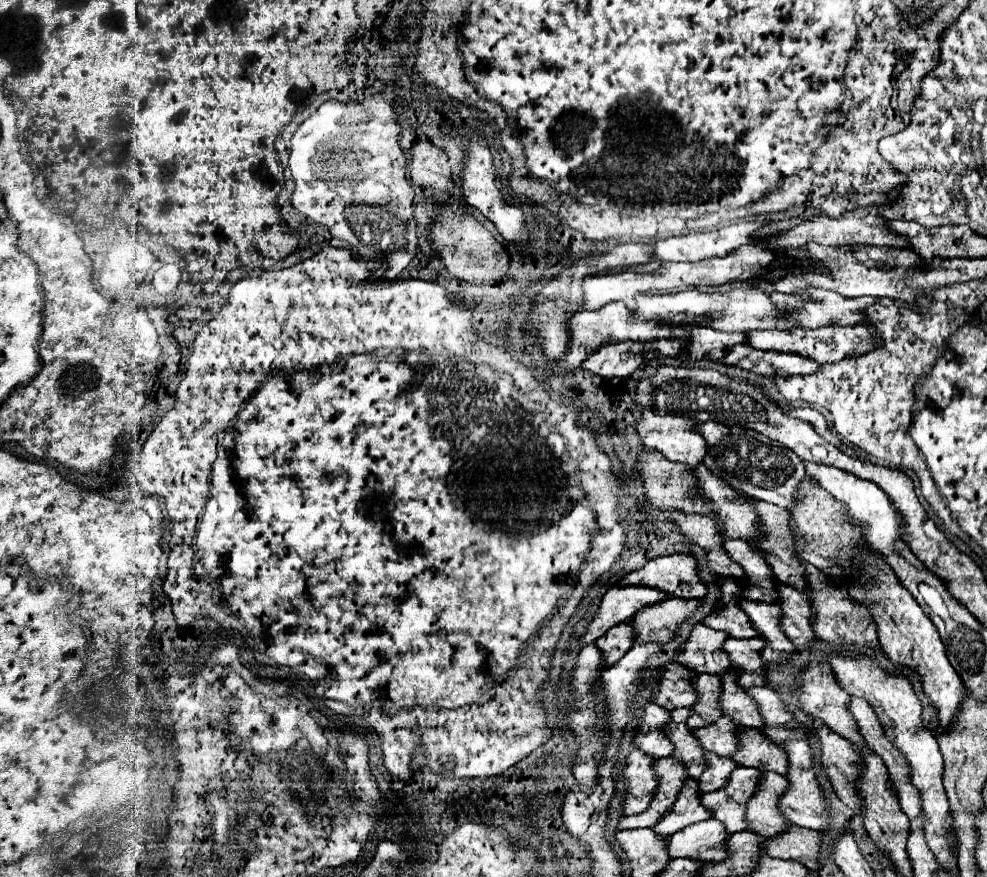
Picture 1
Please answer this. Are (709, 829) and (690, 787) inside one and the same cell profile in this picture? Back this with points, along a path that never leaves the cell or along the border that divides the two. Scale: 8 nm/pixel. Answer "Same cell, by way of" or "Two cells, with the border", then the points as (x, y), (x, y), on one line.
Two cells, with the border (665, 837), (679, 832), (681, 829), (686, 828), (686, 826), (691, 826), (713, 817)

